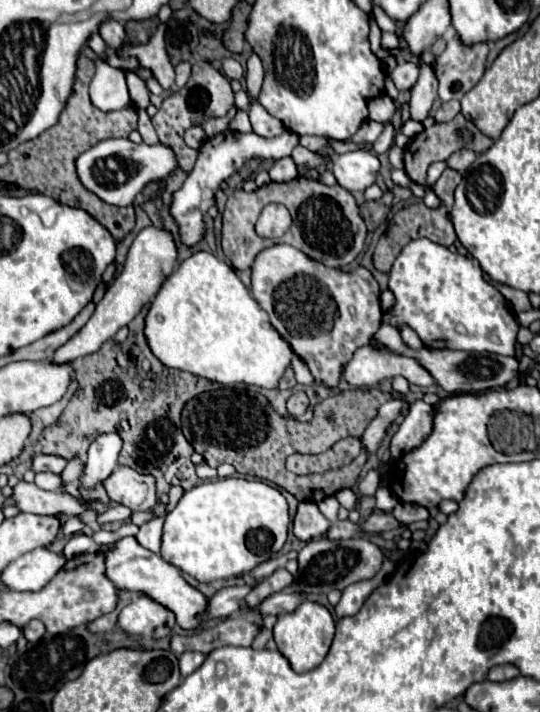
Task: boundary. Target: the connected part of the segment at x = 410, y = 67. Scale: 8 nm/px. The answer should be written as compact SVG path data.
M414 62L398 63L396 69L390 73L390 77L400 91L406 91L416 83L416 69L418 69L418 65Z

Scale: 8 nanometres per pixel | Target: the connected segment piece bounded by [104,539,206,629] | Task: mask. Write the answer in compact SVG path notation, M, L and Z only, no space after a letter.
M120 539L120 541L116 541L114 551L106 553L104 557L106 557L106 575L108 575L108 579L112 579L112 583L118 589L142 591L148 597L152 597L154 601L162 603L164 607L174 611L176 621L178 621L178 625L182 629L194 629L194 627L200 625L198 613L204 611L206 597L182 577L180 569L176 569L174 565L164 561L160 555L156 555L156 553L144 549L142 545L138 545L136 539Z

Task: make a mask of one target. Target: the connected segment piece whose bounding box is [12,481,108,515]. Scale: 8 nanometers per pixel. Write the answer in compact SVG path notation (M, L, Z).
M20 481L14 487L12 495L16 507L22 513L36 513L36 515L80 515L86 509L96 509L96 511L106 511L108 507L102 503L80 503L76 497L68 493L54 493L54 491L42 491L34 483Z

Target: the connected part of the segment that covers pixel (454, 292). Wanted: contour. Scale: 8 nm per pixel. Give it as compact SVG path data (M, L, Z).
M430 239L410 241L392 265L388 289L394 293L394 305L388 311L384 311L382 321L390 323L396 329L402 329L404 325L412 327L426 347L488 351L488 353L500 353L500 355L516 353L516 349L514 349L516 333L520 327L514 321L514 313L508 307L506 299L500 295L500 291L484 281L480 263L476 259L452 253L446 247L442 247Z

